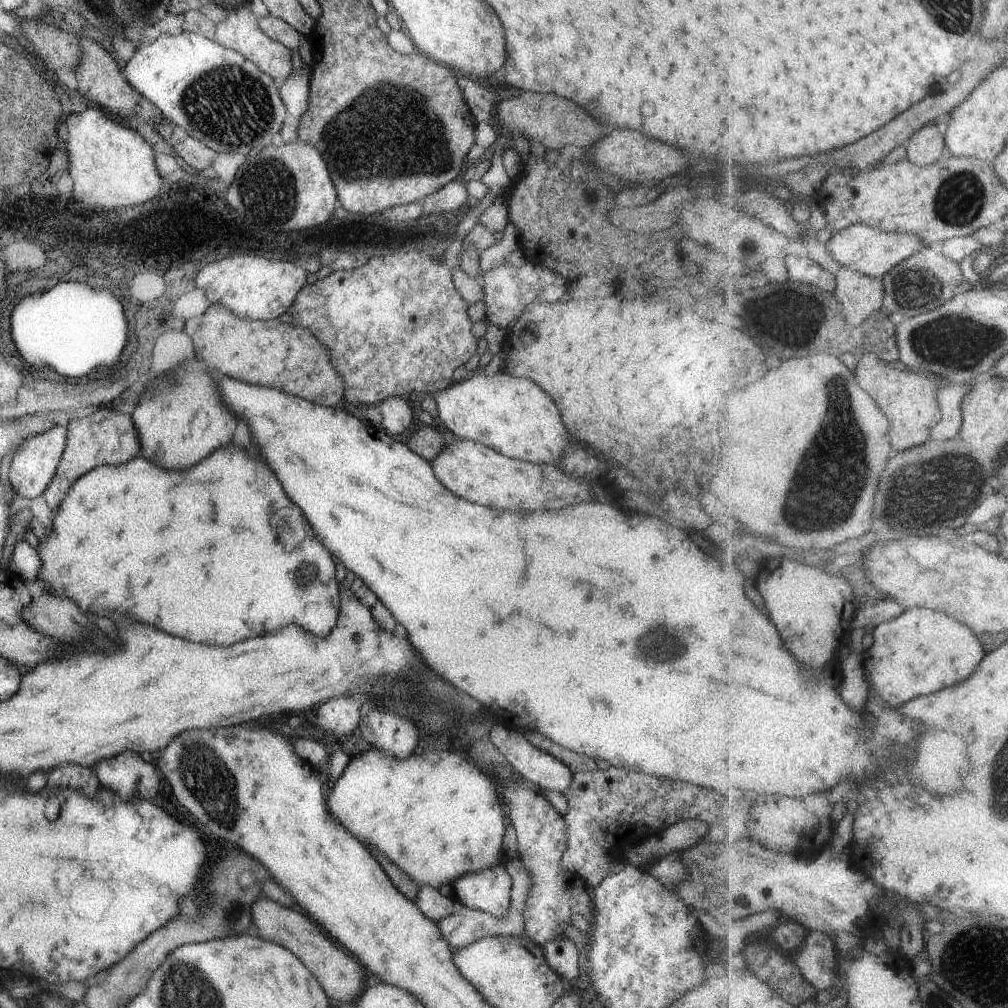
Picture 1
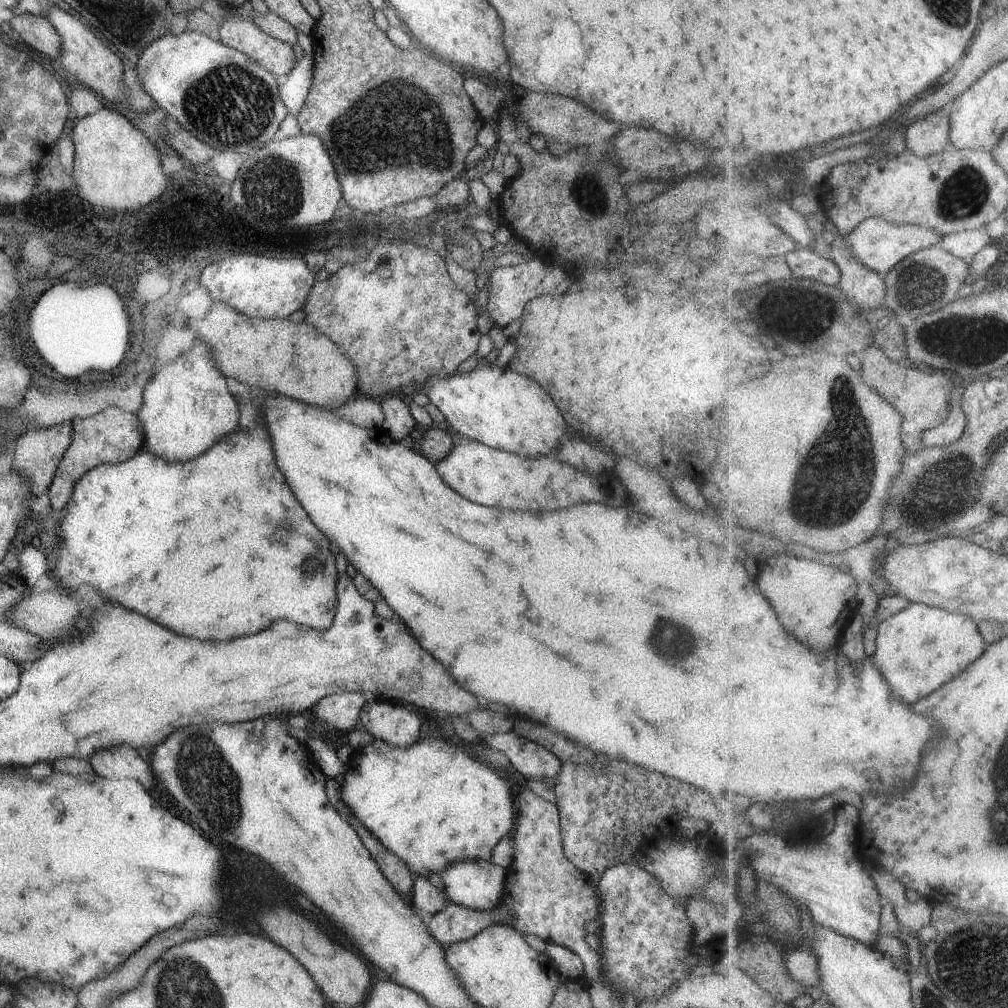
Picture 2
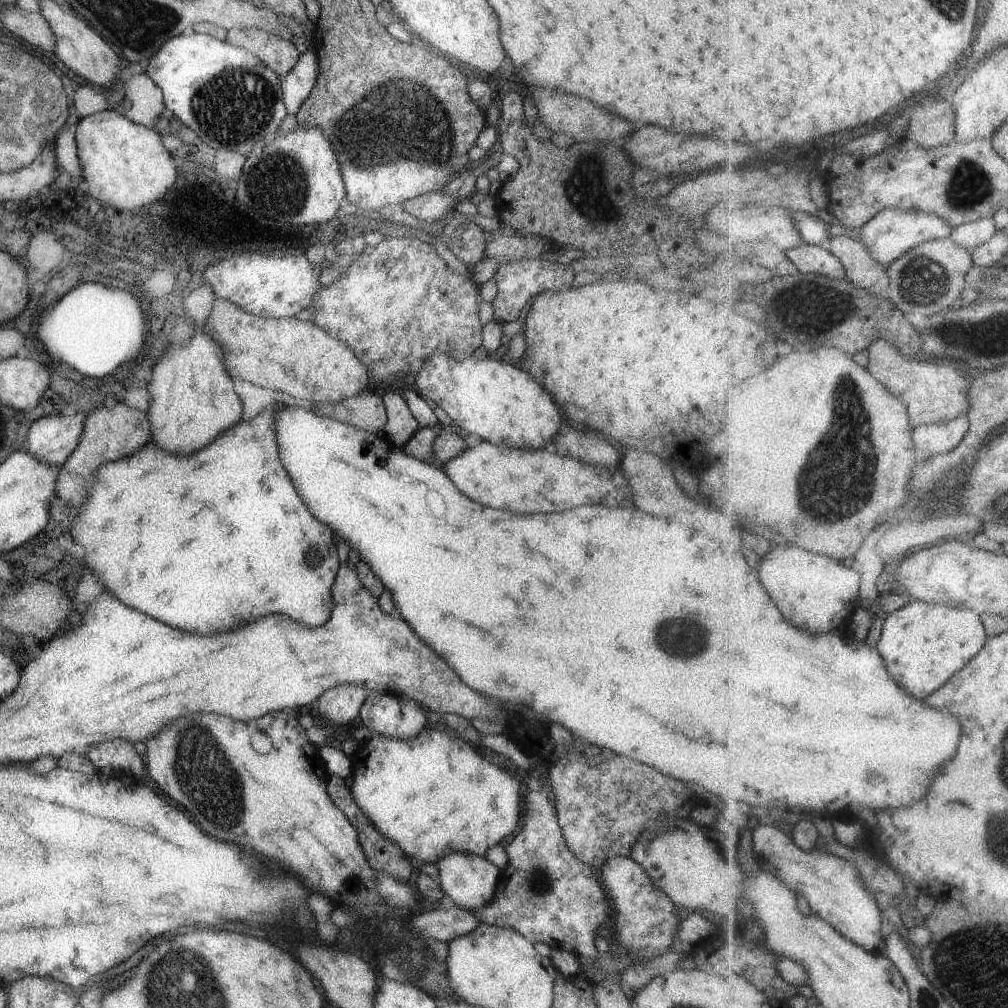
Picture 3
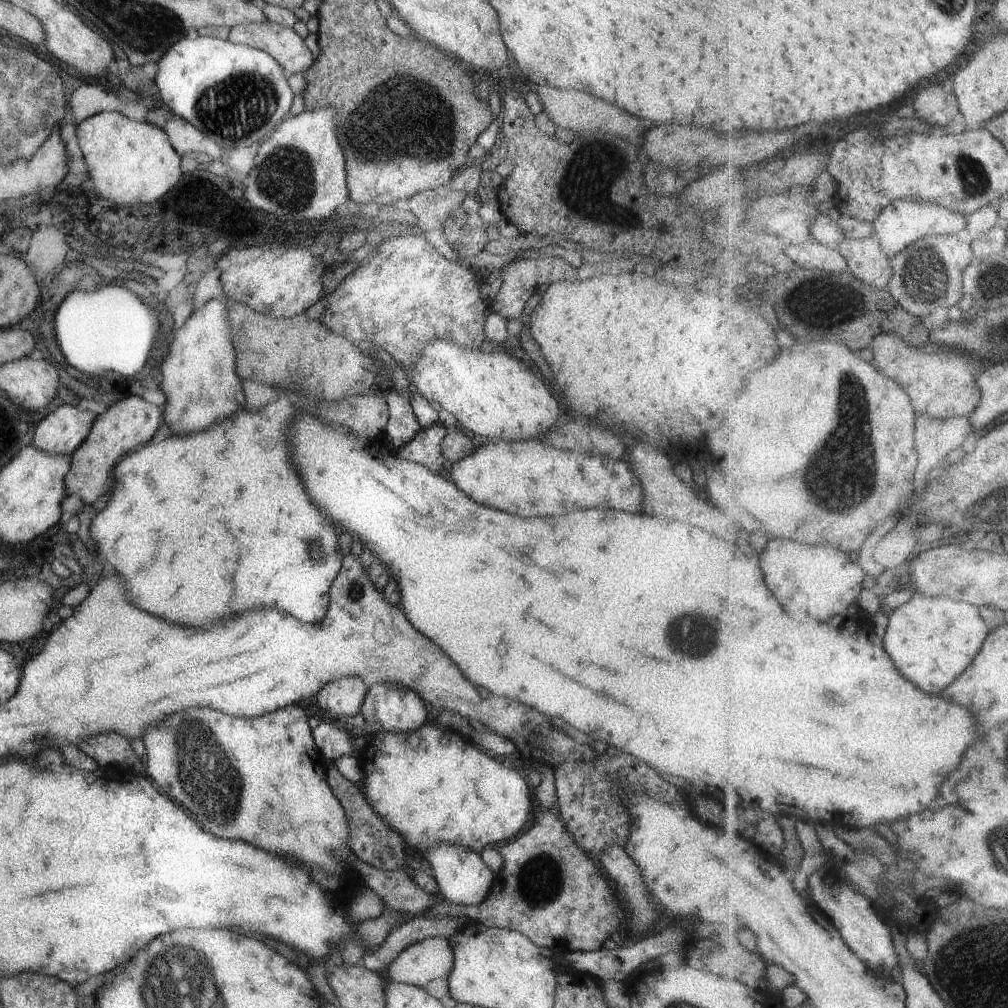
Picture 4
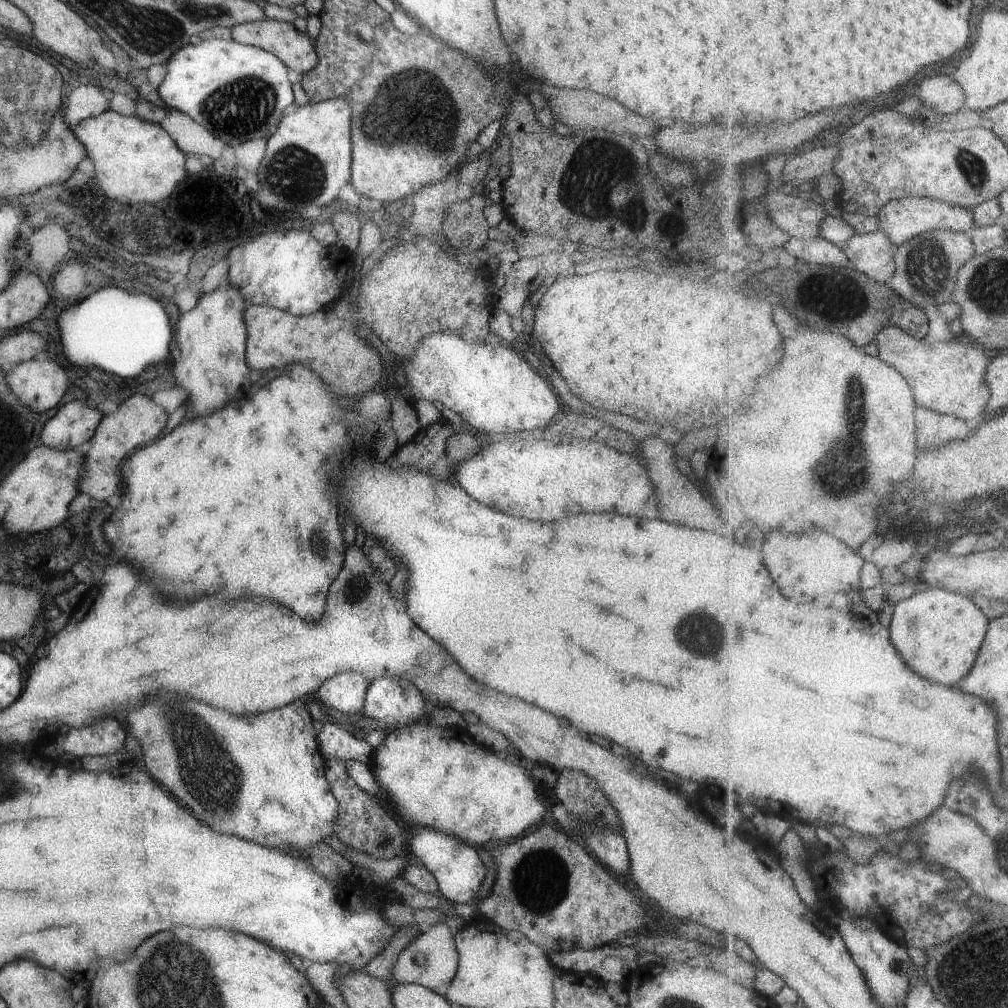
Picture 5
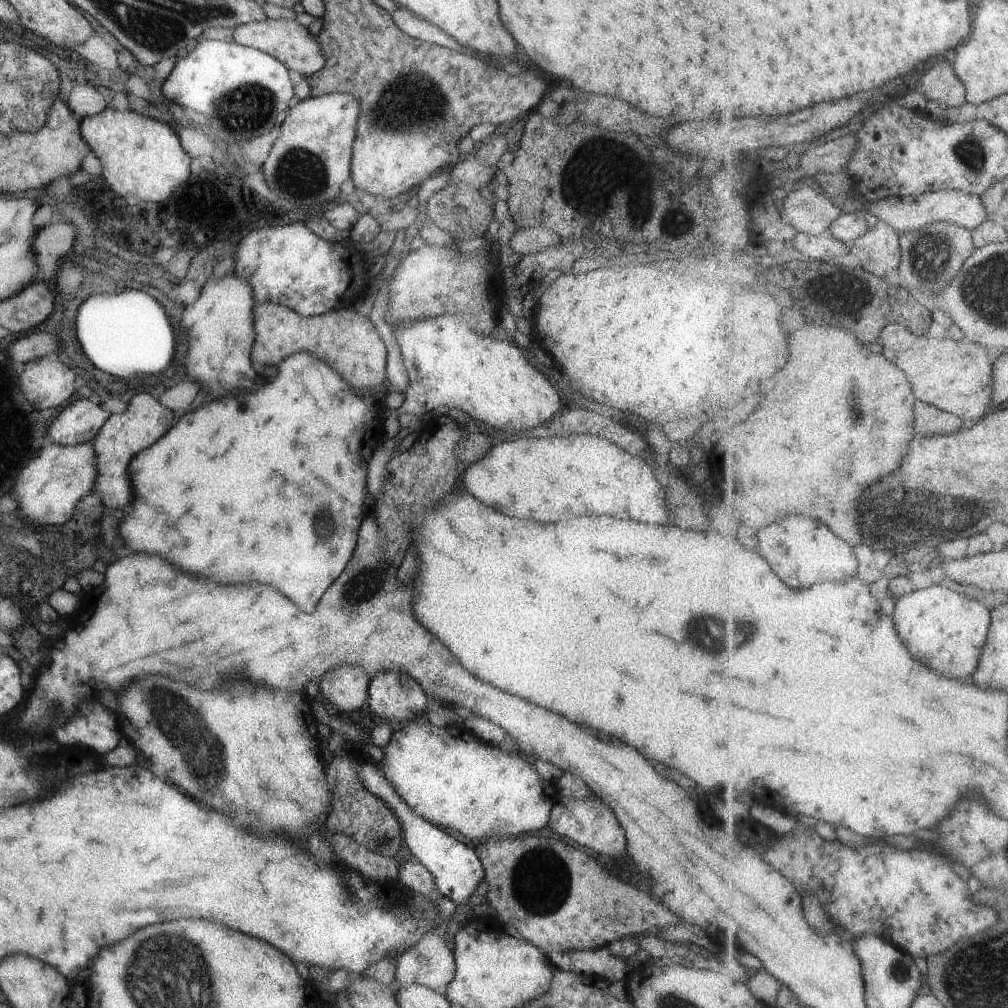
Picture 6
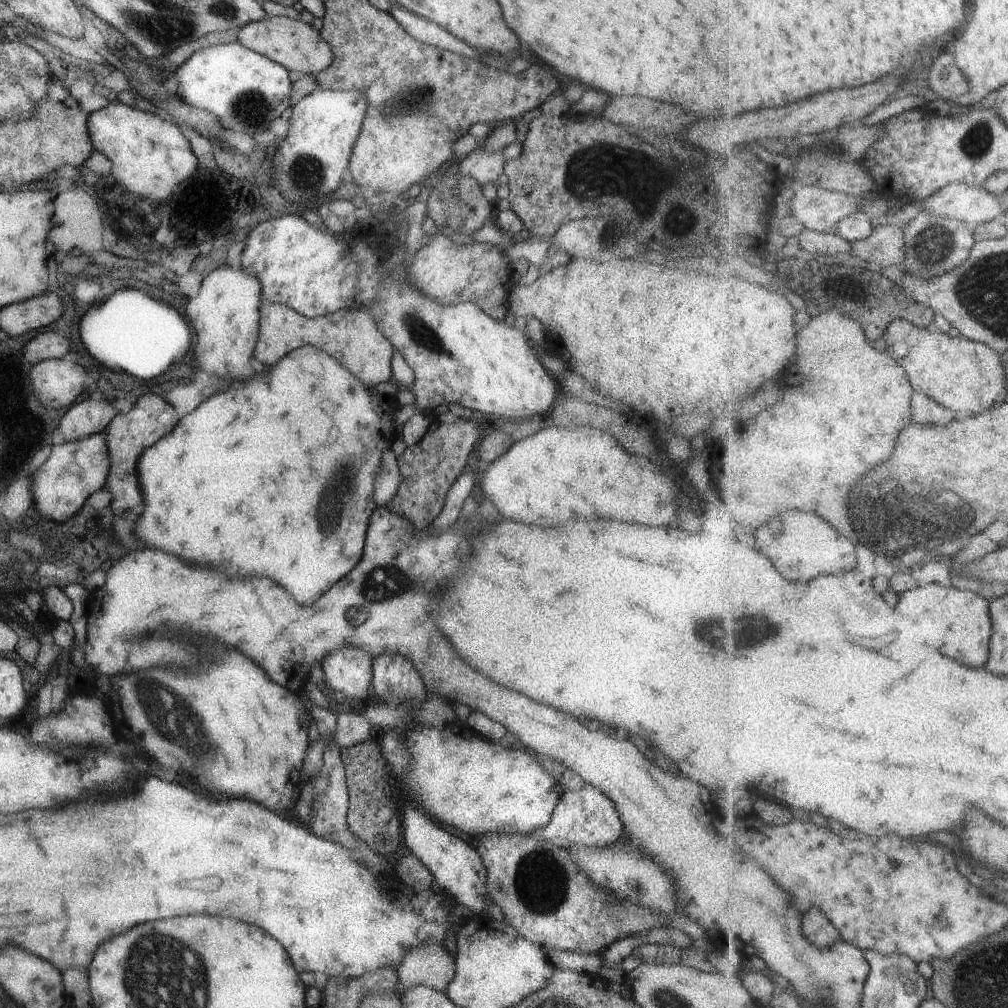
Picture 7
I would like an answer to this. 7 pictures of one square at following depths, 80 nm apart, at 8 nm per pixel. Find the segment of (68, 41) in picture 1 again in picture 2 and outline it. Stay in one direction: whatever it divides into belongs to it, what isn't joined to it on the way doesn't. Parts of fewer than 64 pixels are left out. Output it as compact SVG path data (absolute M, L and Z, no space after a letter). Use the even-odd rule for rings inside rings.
M17 11L9 20L13 30L21 34L23 42L45 54L47 58L60 58L60 36L51 23L39 15L21 14Z

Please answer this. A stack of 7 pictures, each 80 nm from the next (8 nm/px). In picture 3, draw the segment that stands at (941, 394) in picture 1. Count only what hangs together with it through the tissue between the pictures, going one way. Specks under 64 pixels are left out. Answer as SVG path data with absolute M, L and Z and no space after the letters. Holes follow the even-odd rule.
M963 414L953 418L948 423L937 423L937 426L919 426L914 428L911 436L916 446L925 452L925 458L931 458L933 454L951 452L961 438L970 429L970 420Z

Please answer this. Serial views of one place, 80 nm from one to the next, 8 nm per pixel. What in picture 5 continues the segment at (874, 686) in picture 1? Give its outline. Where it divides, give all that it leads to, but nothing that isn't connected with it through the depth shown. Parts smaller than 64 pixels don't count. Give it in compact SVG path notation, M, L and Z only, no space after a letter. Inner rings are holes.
M931 588L919 592L913 598L894 605L891 622L891 642L905 662L909 662L909 630L911 630L911 666L921 678L943 686L957 684L957 678L965 678L978 660L989 630L990 620L975 602L960 593ZM913 626L933 626L933 630L913 630Z

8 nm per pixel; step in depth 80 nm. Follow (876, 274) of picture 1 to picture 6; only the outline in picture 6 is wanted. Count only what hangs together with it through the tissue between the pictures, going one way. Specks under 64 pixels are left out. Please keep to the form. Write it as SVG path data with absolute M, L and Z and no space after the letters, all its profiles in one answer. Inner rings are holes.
M942 190L912 197L893 196L872 205L863 205L855 195L843 196L834 201L837 206L841 206L845 213L860 213L863 211L875 215L880 221L885 221L891 228L894 228L901 237L911 231L923 229L924 226L934 222L951 223L973 231L989 220L983 199L965 194L963 191Z

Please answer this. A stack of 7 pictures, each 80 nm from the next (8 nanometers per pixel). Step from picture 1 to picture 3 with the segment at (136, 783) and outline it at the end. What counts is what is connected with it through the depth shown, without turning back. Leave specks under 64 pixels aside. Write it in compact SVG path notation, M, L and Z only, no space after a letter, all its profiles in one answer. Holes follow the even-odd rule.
M113 740L91 746L87 758L93 762L95 771L99 768L97 771L105 771L107 775L119 776L121 772L127 772L137 778L146 776L143 760L133 750L133 746L125 740Z

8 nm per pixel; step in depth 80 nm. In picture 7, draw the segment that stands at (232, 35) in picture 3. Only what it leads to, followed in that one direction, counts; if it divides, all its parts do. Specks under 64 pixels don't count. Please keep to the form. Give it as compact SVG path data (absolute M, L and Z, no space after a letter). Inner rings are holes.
M266 17L258 21L248 22L238 29L236 42L245 48L266 56L289 70L297 70L301 74L314 75L331 64L332 54L327 43L319 36L311 25L299 19L289 17Z

